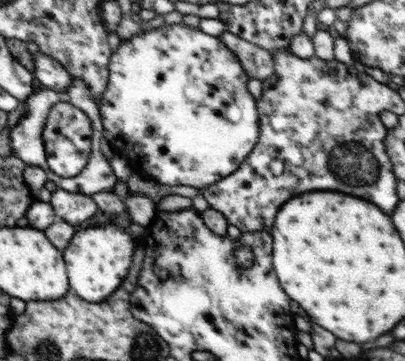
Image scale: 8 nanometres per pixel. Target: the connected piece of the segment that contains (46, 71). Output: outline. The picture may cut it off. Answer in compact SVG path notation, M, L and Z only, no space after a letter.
M36 49L32 55L35 64L33 74L43 87L60 92L71 84L72 76L54 57L40 53Z

